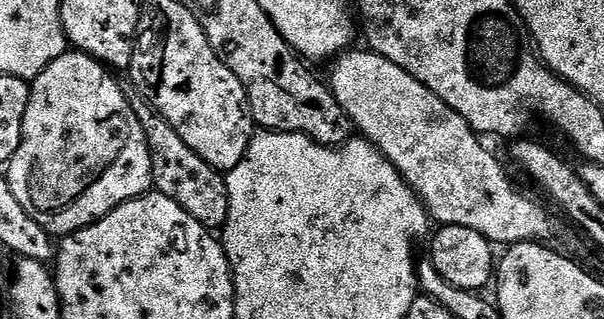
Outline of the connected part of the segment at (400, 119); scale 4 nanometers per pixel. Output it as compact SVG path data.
M367 48L362 49L363 50L352 49L350 52L344 53L342 57L335 62L337 63L340 61L331 70L329 89L331 93L335 95L335 99L339 101L339 106L343 110L344 115L346 115L348 119L352 118L352 120L355 121L355 126L359 129L356 131L358 131L362 137L366 138L368 142L372 142L373 145L376 146L376 148L397 168L399 175L411 185L411 189L415 191L419 201L427 207L428 215L430 215L434 221L436 218L439 224L443 226L464 226L465 228L469 228L492 244L498 244L498 242L500 242L503 248L510 248L514 246L516 242L539 242L540 240L547 240L547 237L551 234L550 216L547 215L533 199L526 198L526 196L511 183L511 178L503 171L502 164L499 163L481 143L479 143L482 141L480 135L475 133L475 129L472 128L460 114L453 112L453 108L449 108L449 104L445 104L445 100L441 100L432 90L425 88L425 84L418 82L412 74L405 72L397 64L385 60L380 54L376 54Z

